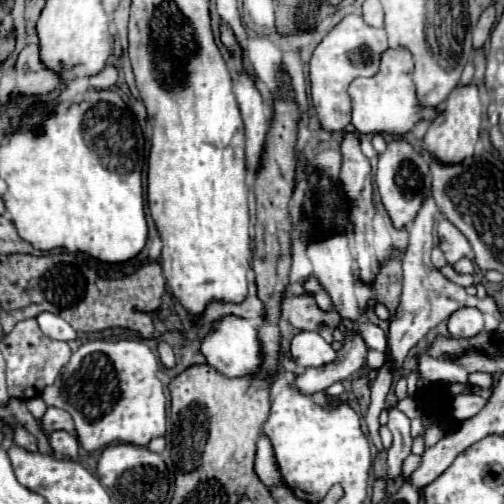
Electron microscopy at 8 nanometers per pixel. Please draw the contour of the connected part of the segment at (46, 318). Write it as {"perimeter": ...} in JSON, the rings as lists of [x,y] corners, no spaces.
{"perimeter":[[[43,312],[43,314],[37,316],[37,322],[39,322],[39,328],[43,330],[43,334],[53,338],[53,340],[71,342],[71,340],[77,338],[77,332],[71,328],[71,324],[67,320],[63,320],[61,316],[57,316],[57,314]]]}

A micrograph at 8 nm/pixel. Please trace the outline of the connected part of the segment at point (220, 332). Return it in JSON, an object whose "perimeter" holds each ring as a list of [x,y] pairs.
{"perimeter":[[[221,316],[213,328],[201,338],[201,352],[207,358],[207,364],[217,368],[225,376],[249,376],[257,374],[261,368],[261,344],[257,340],[257,324],[239,316]]]}

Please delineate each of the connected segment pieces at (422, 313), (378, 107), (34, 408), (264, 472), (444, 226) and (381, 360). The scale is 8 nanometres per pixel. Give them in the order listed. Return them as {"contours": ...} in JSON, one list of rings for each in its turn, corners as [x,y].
{"contours":[[[[427,196],[427,198],[423,200],[423,204],[421,204],[421,210],[419,210],[417,216],[413,218],[413,222],[407,226],[407,230],[409,230],[409,248],[405,250],[405,256],[403,256],[403,296],[401,296],[401,306],[399,306],[397,314],[391,318],[389,338],[387,338],[387,344],[389,344],[389,348],[391,348],[391,352],[393,352],[395,360],[397,360],[397,362],[395,362],[397,368],[401,368],[407,352],[409,352],[421,338],[425,338],[425,334],[427,334],[431,328],[435,328],[439,322],[447,320],[447,318],[449,318],[453,312],[457,312],[459,308],[465,308],[465,306],[481,308],[481,300],[485,300],[485,298],[479,299],[477,296],[469,296],[469,294],[465,292],[465,288],[449,282],[449,280],[431,264],[431,248],[433,248],[433,236],[431,236],[431,232],[433,232],[433,216],[435,216],[435,212],[437,212],[435,200],[433,200],[431,196]]],[[[387,50],[381,58],[381,70],[377,78],[357,78],[349,86],[353,98],[353,126],[357,132],[387,132],[387,134],[407,134],[419,120],[431,120],[435,110],[425,110],[417,106],[415,86],[411,82],[413,60],[407,50]]],[[[41,396],[31,398],[31,400],[27,400],[25,404],[27,404],[27,410],[29,410],[37,420],[41,420],[41,418],[43,418],[43,414],[45,414],[45,410],[47,410],[47,404],[43,402],[43,398],[41,398]]],[[[261,434],[259,442],[257,442],[257,458],[255,458],[255,472],[261,478],[261,482],[265,482],[265,486],[275,486],[275,484],[283,484],[281,482],[281,474],[277,470],[275,458],[273,458],[273,448],[271,442],[265,434]]],[[[441,220],[439,222],[437,234],[439,234],[439,248],[443,250],[443,254],[445,254],[449,264],[455,264],[463,256],[471,256],[469,240],[449,220]]],[[[369,350],[369,354],[367,354],[369,370],[379,370],[383,364],[385,364],[385,354],[377,352],[377,350]]]]}

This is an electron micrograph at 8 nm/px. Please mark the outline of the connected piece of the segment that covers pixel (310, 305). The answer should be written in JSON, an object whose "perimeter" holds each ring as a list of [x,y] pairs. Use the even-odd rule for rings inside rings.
{"perimeter":[[[303,294],[295,298],[283,298],[281,304],[281,318],[293,324],[297,330],[315,330],[319,332],[329,344],[333,342],[333,330],[339,328],[341,316],[335,310],[321,310],[313,298],[313,294]],[[321,322],[329,326],[329,330],[321,330]]]}

